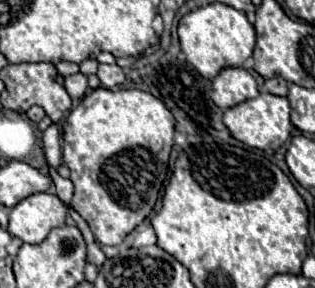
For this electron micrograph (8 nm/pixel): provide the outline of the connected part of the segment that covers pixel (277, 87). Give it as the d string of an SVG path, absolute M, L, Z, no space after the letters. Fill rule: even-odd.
M279 76L265 80L265 84L261 86L261 92L269 92L269 94L277 94L277 96L287 96L287 82Z

